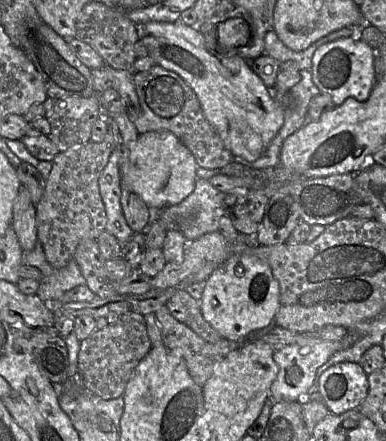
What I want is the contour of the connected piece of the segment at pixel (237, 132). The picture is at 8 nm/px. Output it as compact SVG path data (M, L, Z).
M181 21L174 23L148 22L140 25L140 35L157 65L179 75L196 94L203 114L212 128L220 136L225 147L246 162L260 158L285 122L285 110L249 63L240 56L227 56L211 52L203 34Z

